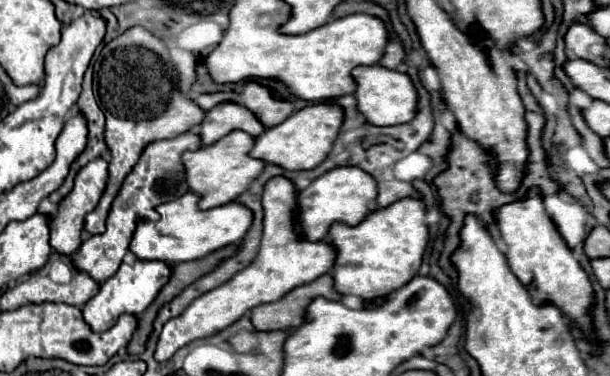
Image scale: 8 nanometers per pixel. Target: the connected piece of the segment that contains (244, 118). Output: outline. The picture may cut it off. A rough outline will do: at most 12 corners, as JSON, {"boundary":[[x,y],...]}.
{"boundary":[[220,103],[200,125],[204,145],[236,129],[258,137],[266,127],[244,105]]}

